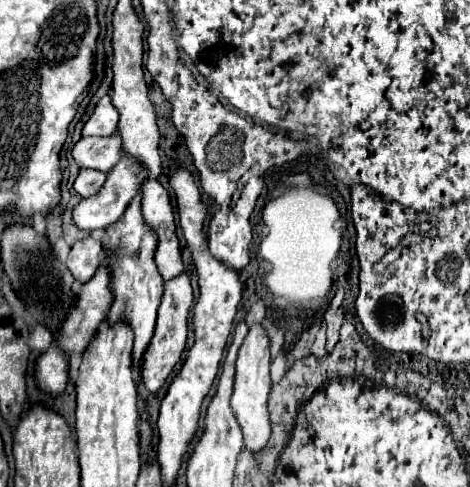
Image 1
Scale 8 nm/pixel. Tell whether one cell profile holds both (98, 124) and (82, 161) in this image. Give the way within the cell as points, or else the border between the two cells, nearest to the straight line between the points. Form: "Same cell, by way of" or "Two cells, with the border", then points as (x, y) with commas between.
Two cells, with the border (83, 136), (108, 137), (118, 132)

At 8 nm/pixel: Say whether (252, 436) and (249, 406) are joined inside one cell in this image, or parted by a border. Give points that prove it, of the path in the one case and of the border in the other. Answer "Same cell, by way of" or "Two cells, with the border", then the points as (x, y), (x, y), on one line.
Same cell, by way of (251, 421)

